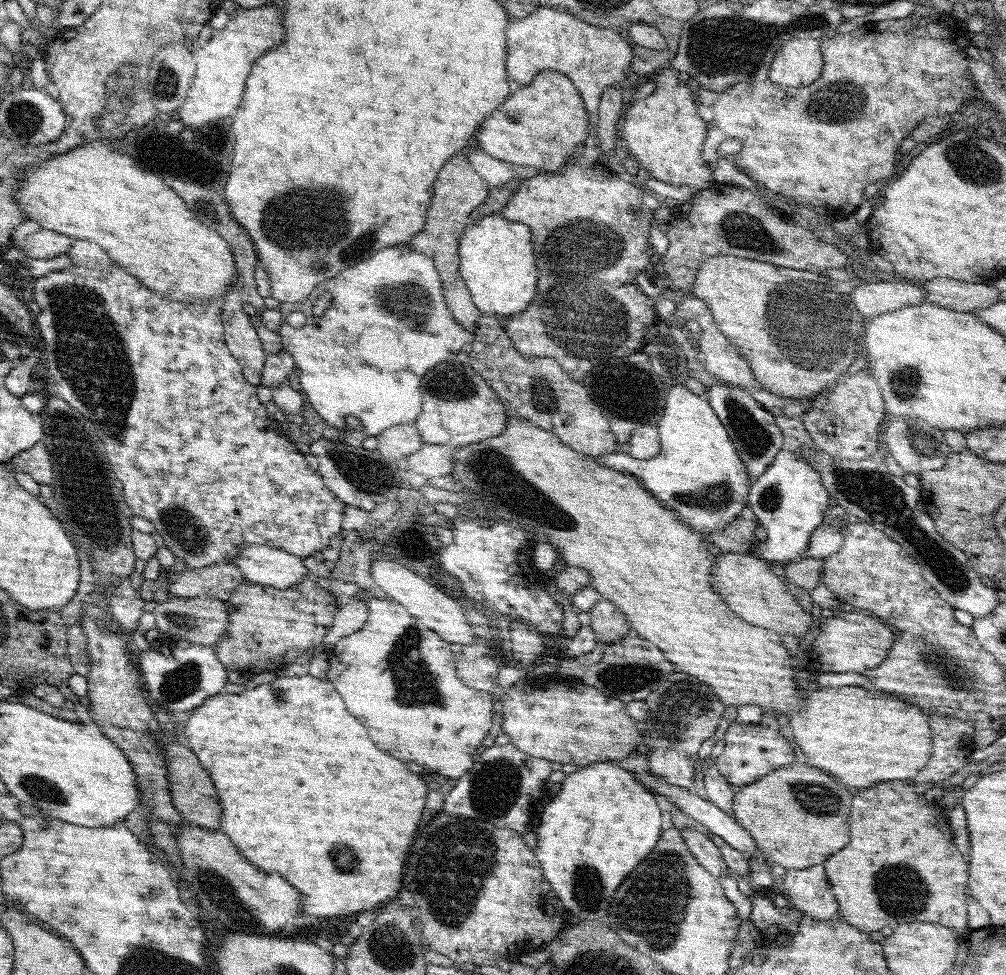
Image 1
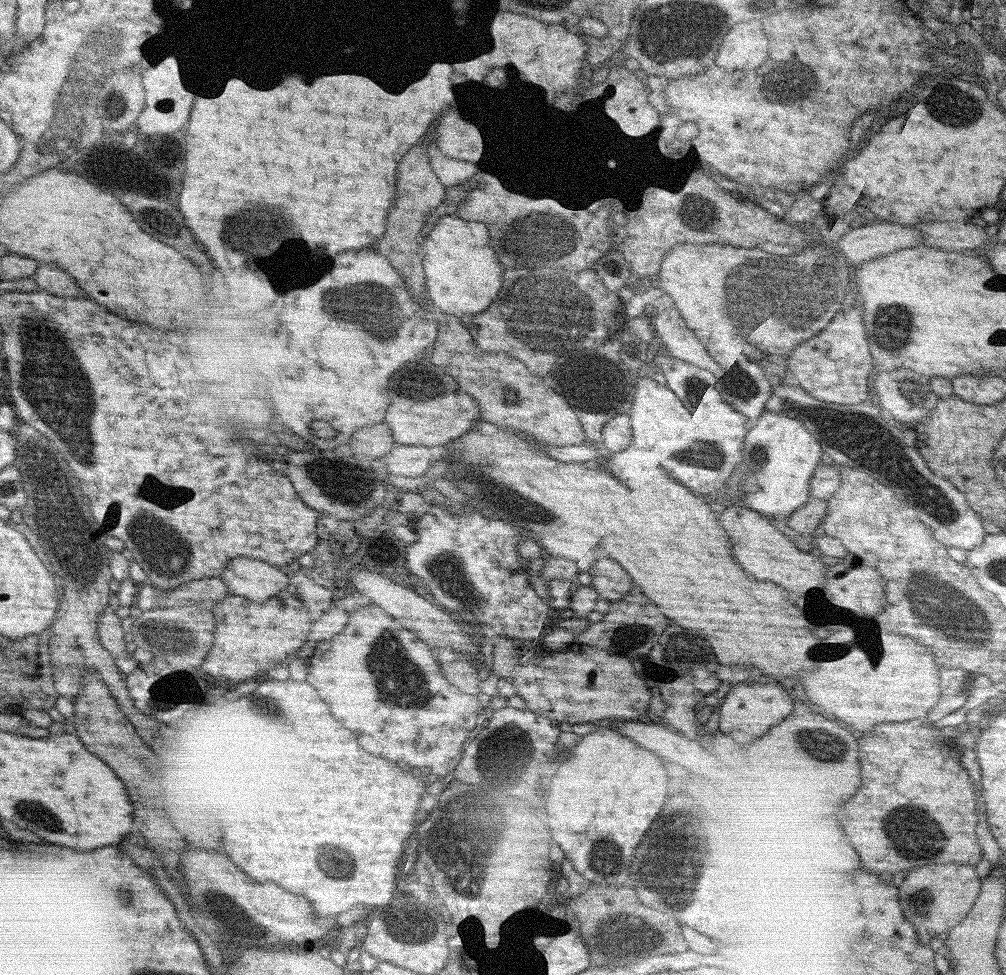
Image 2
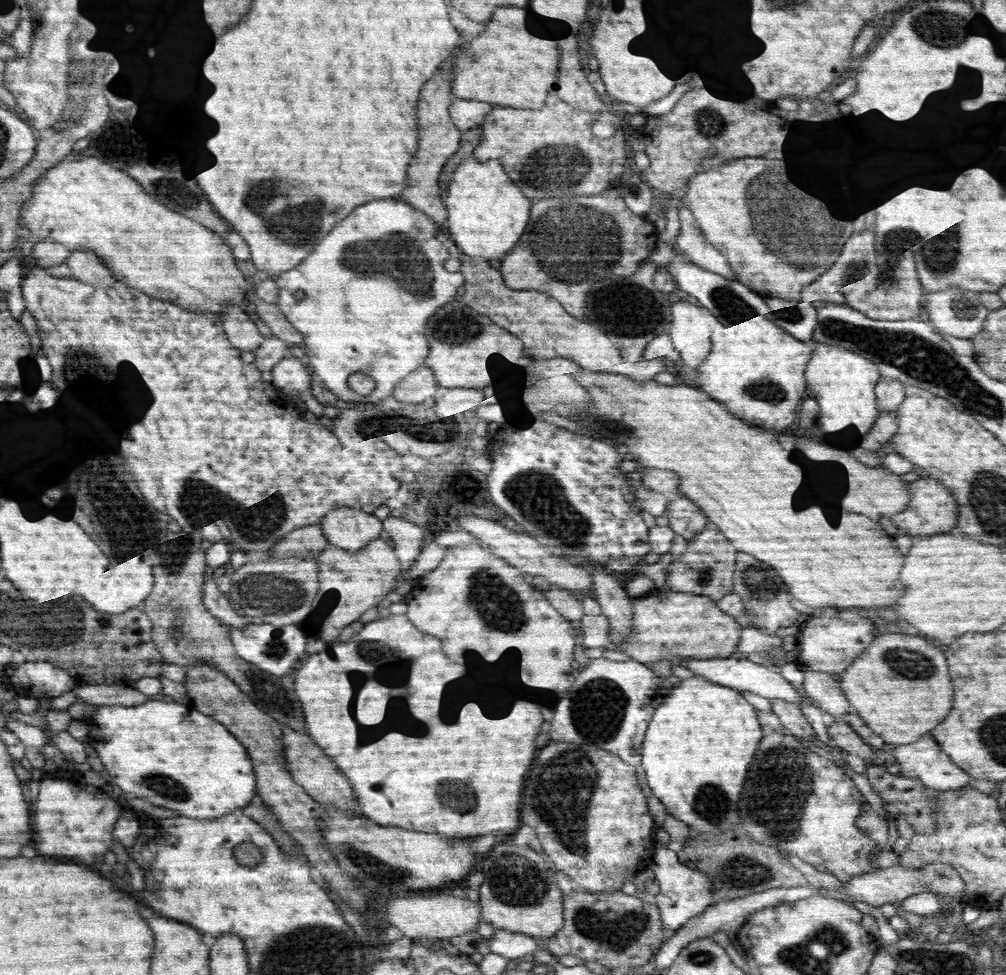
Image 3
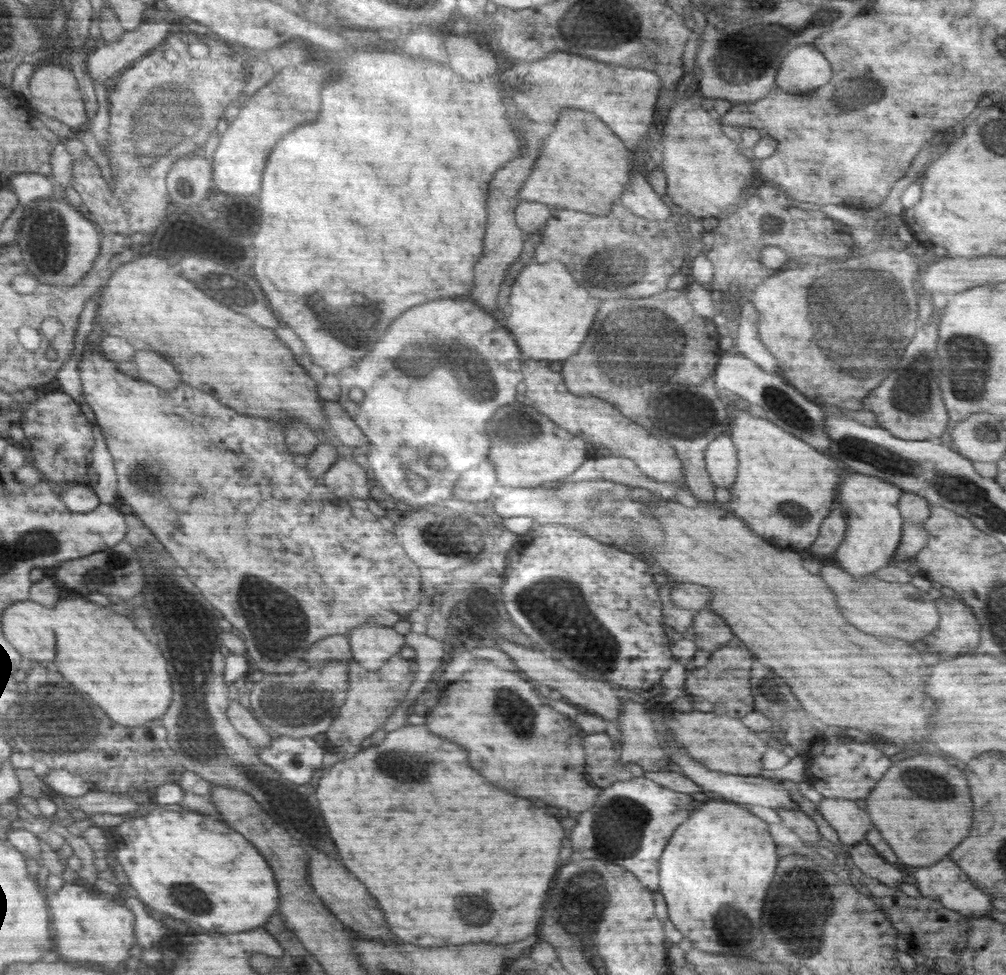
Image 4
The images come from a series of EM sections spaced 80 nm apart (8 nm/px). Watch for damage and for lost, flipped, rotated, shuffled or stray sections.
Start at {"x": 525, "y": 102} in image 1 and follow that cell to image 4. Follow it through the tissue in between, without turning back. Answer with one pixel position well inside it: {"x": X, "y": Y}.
{"x": 583, "y": 166}

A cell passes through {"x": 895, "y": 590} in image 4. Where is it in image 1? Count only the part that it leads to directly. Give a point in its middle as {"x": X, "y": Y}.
{"x": 745, "y": 583}

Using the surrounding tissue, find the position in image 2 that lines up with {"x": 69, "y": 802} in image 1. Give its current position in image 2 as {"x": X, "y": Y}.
{"x": 56, "y": 822}

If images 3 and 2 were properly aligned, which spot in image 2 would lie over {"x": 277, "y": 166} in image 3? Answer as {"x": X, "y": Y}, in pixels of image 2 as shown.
{"x": 262, "y": 206}

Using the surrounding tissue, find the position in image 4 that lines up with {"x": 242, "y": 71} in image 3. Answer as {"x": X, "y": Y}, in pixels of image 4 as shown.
{"x": 303, "y": 167}

